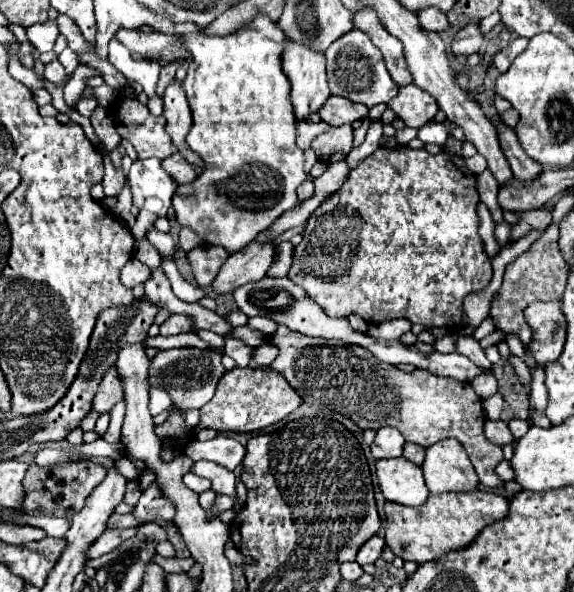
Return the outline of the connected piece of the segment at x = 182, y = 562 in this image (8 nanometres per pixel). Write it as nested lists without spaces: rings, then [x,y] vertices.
[[[155,553],[155,563],[159,563],[159,565],[165,569],[165,573],[185,573],[185,571],[191,569],[191,565],[193,565],[195,561],[193,561],[191,557],[189,557],[189,559],[177,559],[177,557],[165,559],[165,557],[161,557],[159,553]]]

